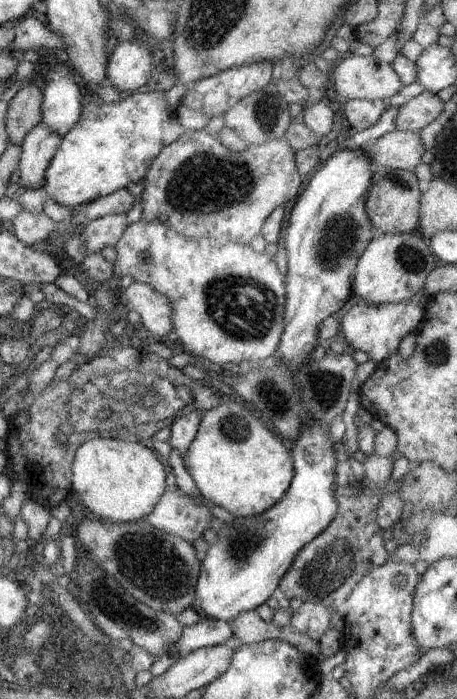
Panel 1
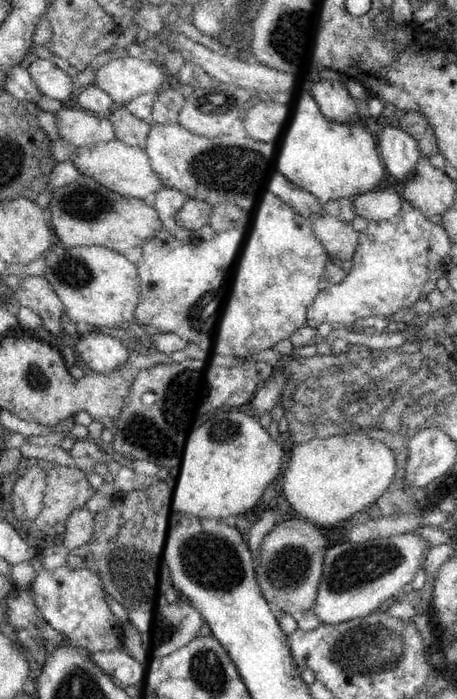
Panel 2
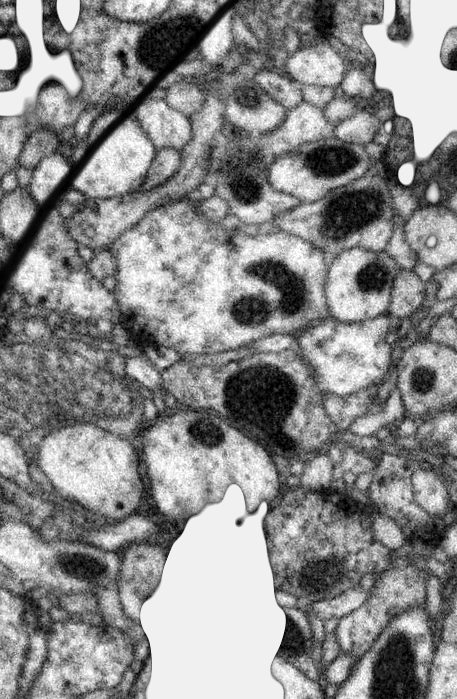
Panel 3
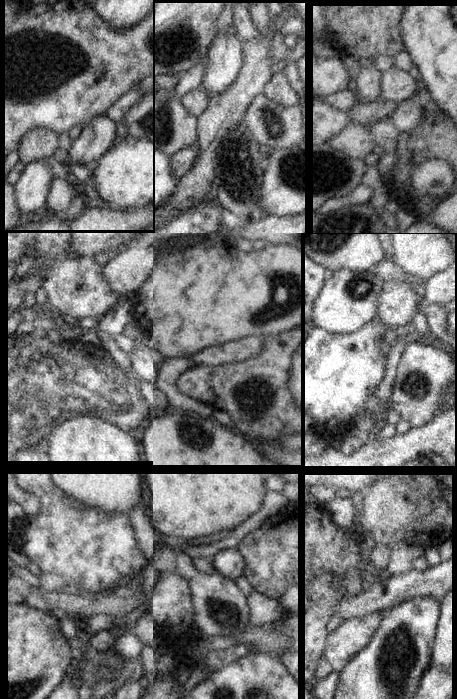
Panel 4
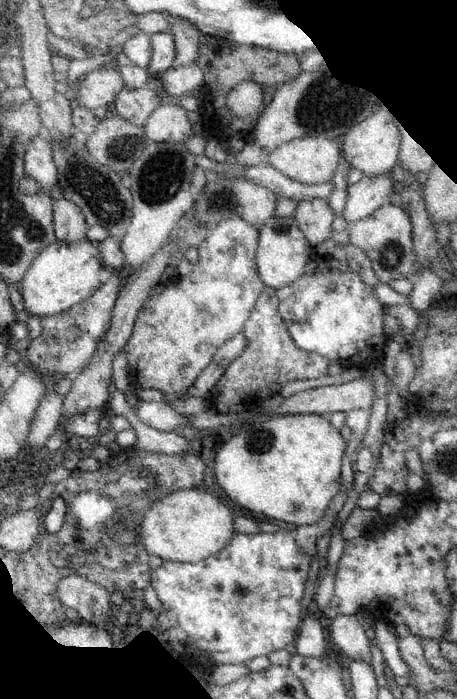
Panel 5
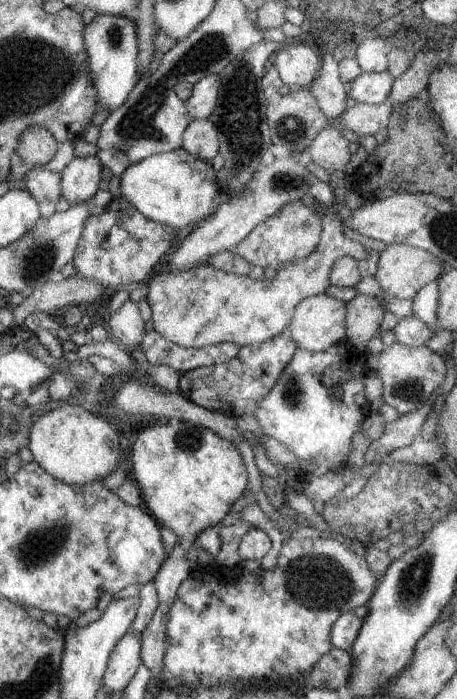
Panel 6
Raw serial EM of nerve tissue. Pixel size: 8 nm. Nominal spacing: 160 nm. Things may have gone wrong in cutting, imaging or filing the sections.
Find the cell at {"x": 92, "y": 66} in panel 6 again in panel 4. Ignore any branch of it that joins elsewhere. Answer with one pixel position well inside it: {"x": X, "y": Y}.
{"x": 125, "y": 5}

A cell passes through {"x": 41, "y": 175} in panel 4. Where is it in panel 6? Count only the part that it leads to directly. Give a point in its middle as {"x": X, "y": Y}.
{"x": 12, "y": 216}

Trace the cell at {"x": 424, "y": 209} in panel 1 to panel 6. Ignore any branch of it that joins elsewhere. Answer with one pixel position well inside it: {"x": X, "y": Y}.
{"x": 403, "y": 270}

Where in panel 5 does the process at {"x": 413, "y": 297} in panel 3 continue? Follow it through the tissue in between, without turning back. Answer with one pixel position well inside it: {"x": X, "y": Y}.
{"x": 315, "y": 217}

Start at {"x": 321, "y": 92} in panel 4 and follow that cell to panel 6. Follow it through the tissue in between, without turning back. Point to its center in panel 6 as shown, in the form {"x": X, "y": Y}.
{"x": 298, "y": 66}

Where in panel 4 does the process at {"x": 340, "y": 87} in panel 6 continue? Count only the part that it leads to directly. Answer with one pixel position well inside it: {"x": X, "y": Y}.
{"x": 324, "y": 121}

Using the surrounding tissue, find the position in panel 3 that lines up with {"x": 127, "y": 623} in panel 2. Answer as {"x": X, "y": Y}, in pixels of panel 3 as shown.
{"x": 340, "y": 618}

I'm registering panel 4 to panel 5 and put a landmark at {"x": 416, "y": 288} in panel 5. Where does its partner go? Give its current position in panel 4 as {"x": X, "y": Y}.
{"x": 406, "y": 429}

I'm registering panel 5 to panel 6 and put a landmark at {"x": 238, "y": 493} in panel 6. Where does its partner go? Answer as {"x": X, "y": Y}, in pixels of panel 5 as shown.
{"x": 332, "y": 450}

